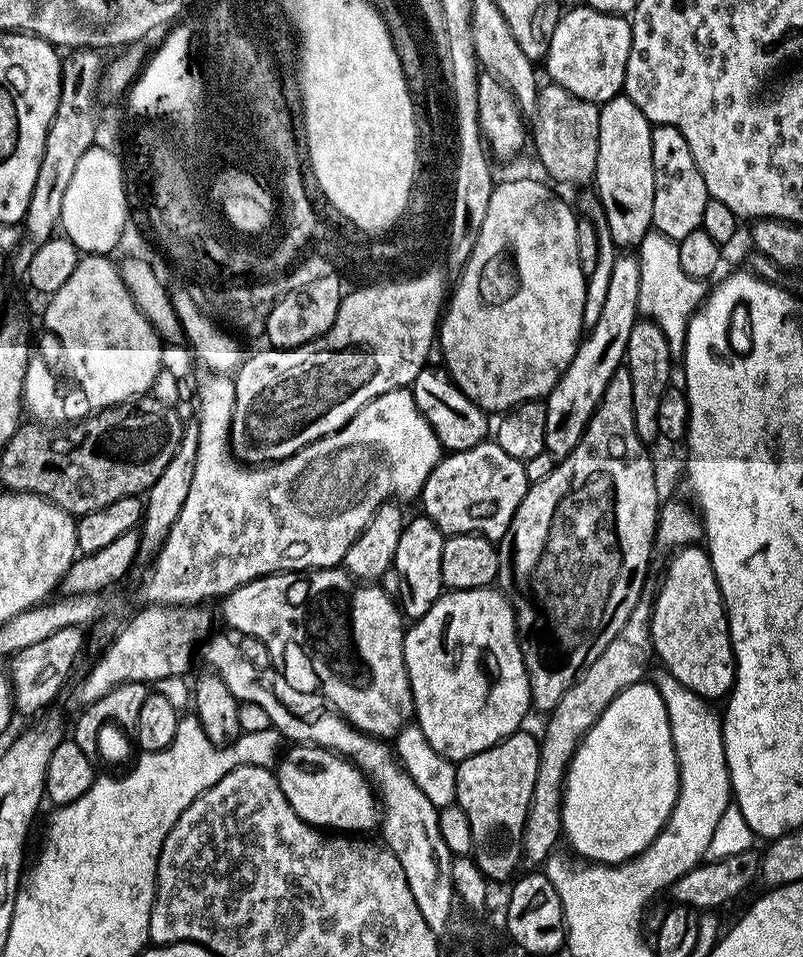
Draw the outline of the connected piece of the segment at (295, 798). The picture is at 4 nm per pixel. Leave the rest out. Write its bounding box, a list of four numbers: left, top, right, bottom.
[275,744,378,834]

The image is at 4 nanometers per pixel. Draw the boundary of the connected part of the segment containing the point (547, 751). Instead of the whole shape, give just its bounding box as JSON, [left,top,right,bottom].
[522,598,654,870]

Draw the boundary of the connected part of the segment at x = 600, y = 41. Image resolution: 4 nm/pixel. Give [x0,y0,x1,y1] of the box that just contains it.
[547,6,632,104]

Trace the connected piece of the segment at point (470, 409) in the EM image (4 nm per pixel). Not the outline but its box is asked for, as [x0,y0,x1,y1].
[410,366,490,452]

